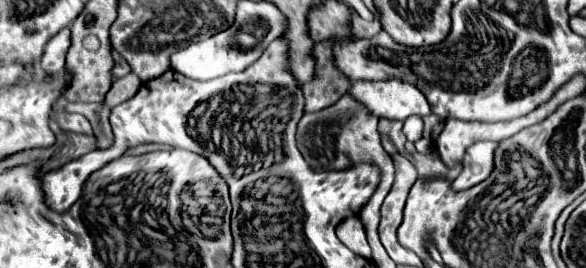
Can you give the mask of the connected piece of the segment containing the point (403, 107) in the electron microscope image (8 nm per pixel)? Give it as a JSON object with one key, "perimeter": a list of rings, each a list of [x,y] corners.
{"perimeter":[[[380,80],[380,82],[354,82],[350,88],[352,96],[362,102],[378,118],[406,120],[412,114],[428,116],[430,106],[424,94],[402,80]]]}

